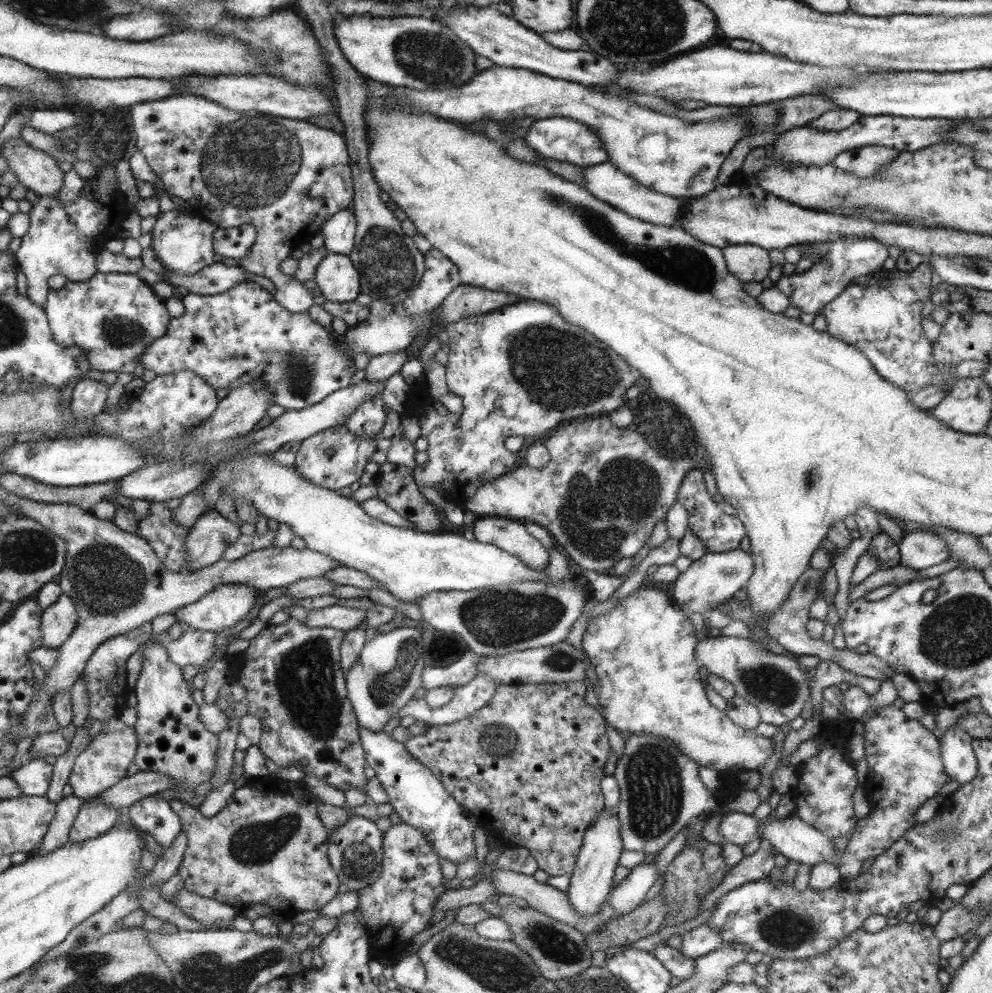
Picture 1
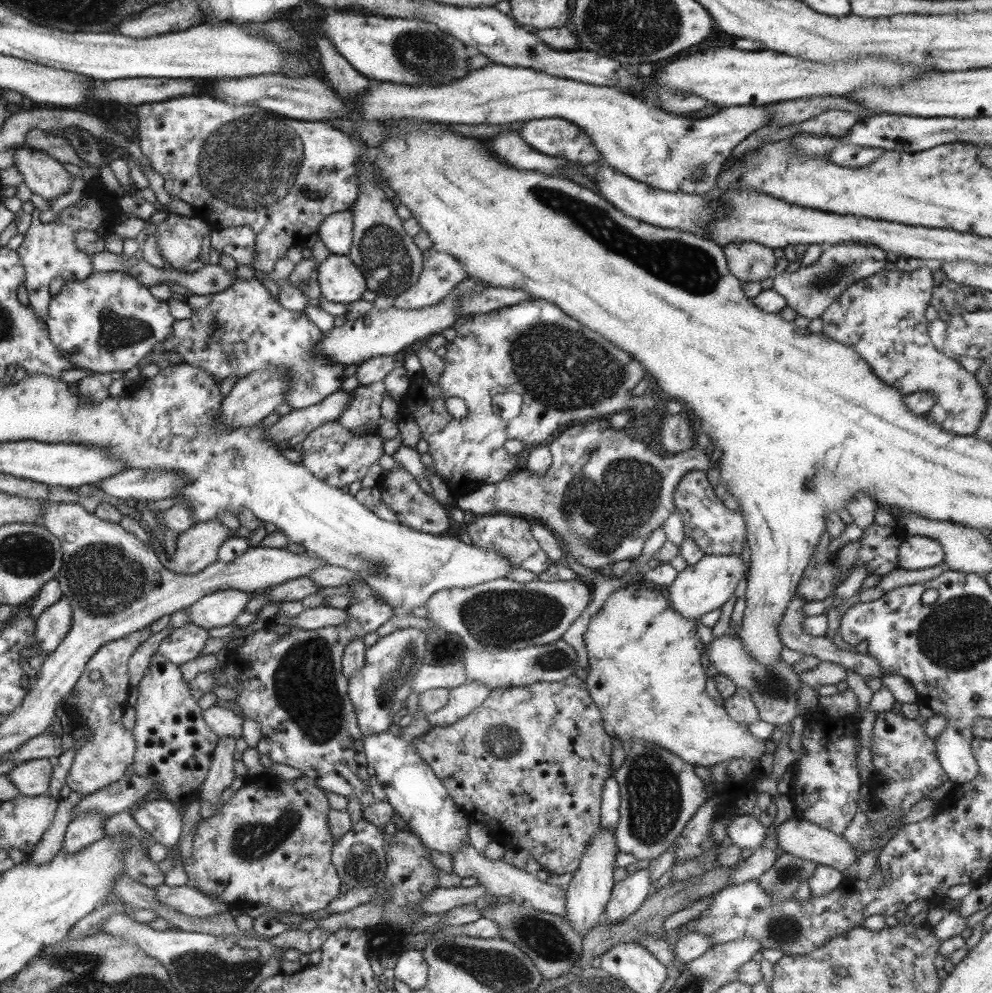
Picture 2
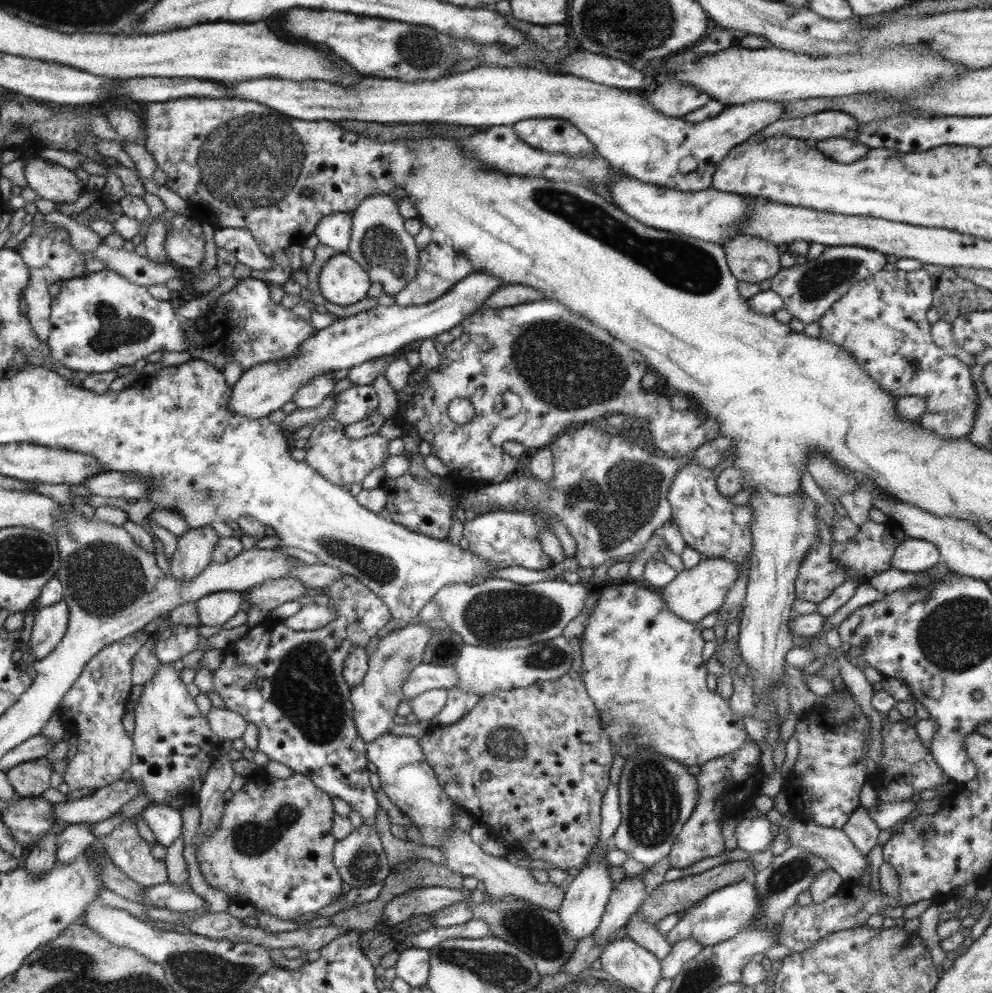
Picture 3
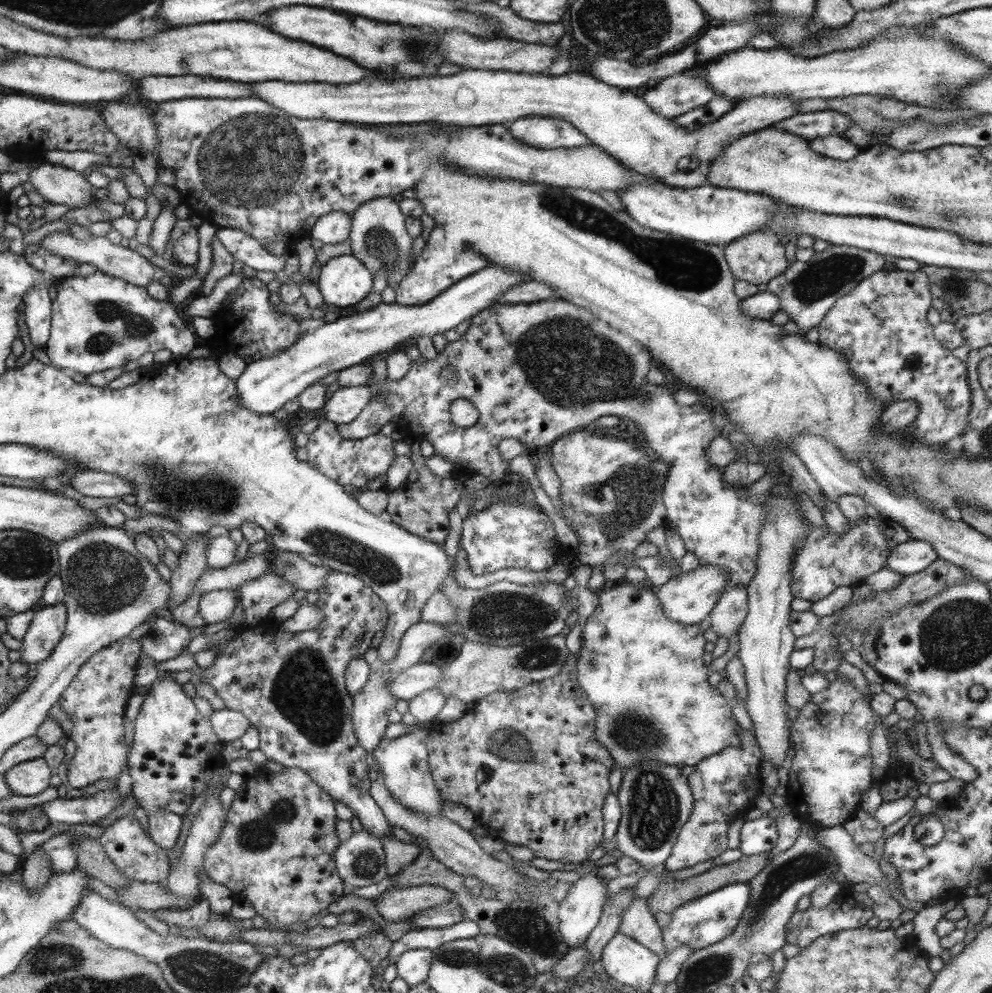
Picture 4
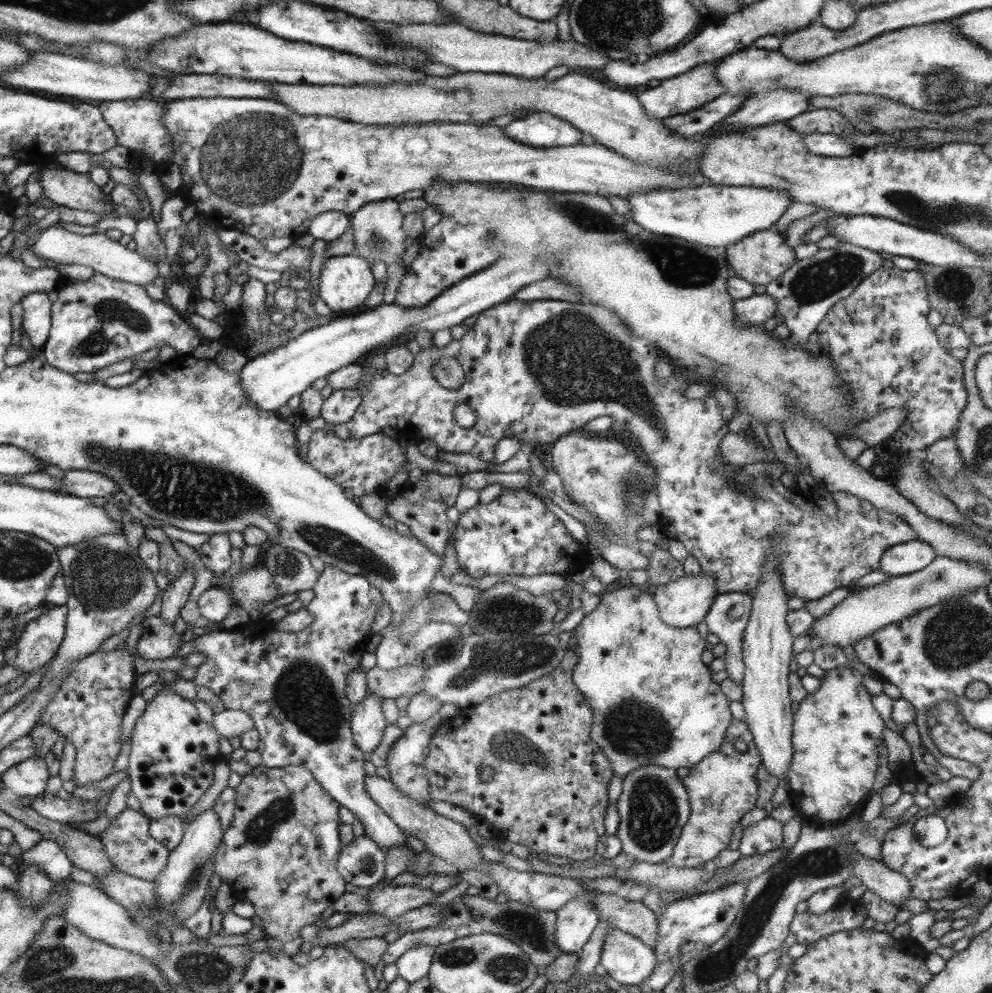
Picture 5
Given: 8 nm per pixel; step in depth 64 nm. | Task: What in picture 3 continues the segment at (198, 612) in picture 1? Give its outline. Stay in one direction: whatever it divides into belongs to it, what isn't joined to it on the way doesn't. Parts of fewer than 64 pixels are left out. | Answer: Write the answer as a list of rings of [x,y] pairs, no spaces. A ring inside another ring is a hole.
[[[217,592],[213,596],[205,596],[197,604],[201,626],[221,626],[231,616],[237,614],[241,604],[239,592]]]

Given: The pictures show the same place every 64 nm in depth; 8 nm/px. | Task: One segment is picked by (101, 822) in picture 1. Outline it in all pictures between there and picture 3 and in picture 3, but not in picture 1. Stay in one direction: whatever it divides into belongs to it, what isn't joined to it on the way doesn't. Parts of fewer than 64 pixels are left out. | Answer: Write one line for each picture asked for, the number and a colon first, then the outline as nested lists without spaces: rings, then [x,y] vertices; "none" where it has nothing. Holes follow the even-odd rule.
2: [[[77,816],[67,826],[67,832],[63,836],[63,850],[65,854],[77,854],[79,850],[99,842],[103,838],[101,824],[105,818],[101,816]]]
3: [[[69,824],[65,830],[61,830],[61,834],[55,840],[55,846],[57,846],[57,852],[55,852],[57,862],[55,864],[69,866],[91,844],[97,844],[97,840],[87,830],[87,824]]]

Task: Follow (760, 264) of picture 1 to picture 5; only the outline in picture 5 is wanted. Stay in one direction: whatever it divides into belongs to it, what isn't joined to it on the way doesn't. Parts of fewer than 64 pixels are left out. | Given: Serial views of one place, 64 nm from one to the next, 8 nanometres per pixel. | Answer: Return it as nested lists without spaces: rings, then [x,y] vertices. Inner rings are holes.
[[[765,230],[765,232],[745,236],[741,242],[735,242],[733,246],[727,246],[723,250],[725,250],[725,262],[731,274],[737,278],[743,278],[753,286],[767,286],[771,280],[779,278],[797,262],[793,248],[789,248],[787,240],[775,230]]]

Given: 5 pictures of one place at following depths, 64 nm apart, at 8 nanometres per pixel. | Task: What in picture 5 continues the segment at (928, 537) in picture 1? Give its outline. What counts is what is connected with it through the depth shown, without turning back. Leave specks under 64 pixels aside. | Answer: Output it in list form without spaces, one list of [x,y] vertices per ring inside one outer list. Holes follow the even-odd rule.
[[[905,542],[899,546],[891,546],[881,554],[877,570],[881,570],[885,576],[903,578],[905,574],[915,574],[929,566],[937,552],[929,548],[925,542]]]

